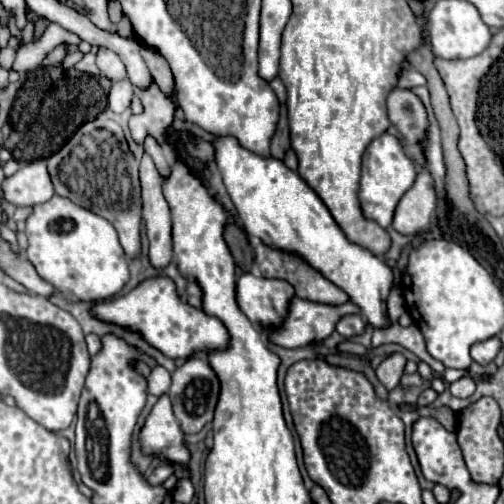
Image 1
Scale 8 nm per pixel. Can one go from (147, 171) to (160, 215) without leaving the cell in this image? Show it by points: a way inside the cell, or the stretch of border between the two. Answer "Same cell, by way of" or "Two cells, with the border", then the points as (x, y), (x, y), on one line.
Same cell, by way of (153, 193)

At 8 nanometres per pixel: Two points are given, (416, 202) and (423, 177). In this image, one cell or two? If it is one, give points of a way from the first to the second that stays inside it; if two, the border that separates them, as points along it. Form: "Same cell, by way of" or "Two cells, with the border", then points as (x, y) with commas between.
Same cell, by way of (420, 190)

